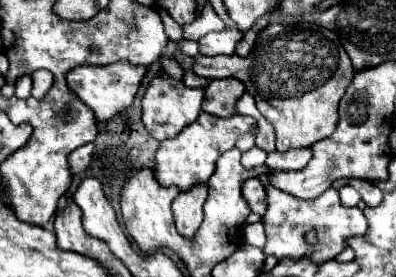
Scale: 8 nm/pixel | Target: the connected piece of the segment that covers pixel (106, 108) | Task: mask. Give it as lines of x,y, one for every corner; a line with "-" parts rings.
127,60
111,64
111,66
81,66
67,74
69,88
95,112
99,122
113,118
115,114
127,110
133,104
133,98
143,82
147,66
135,66

